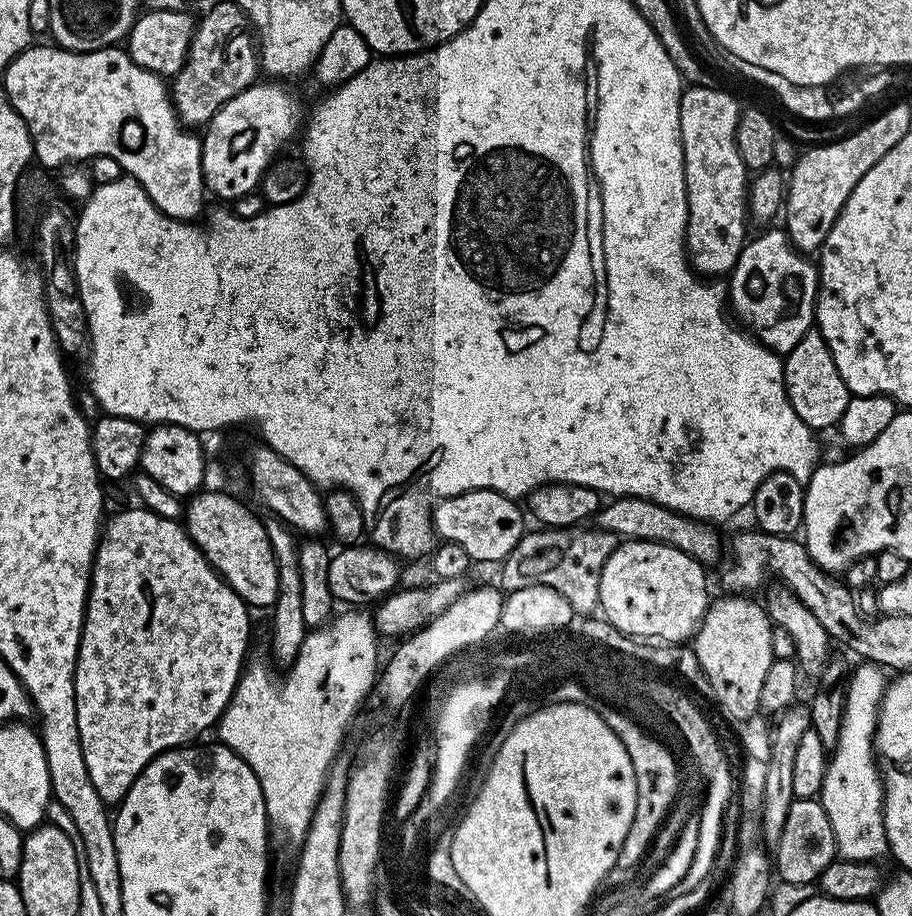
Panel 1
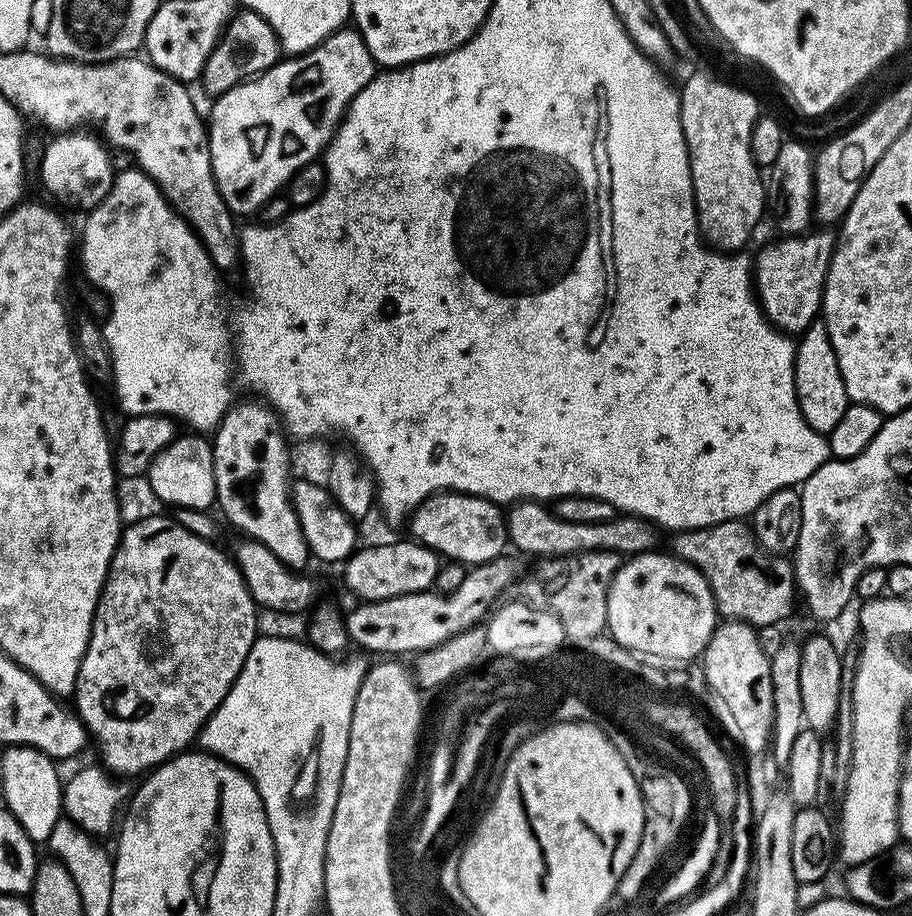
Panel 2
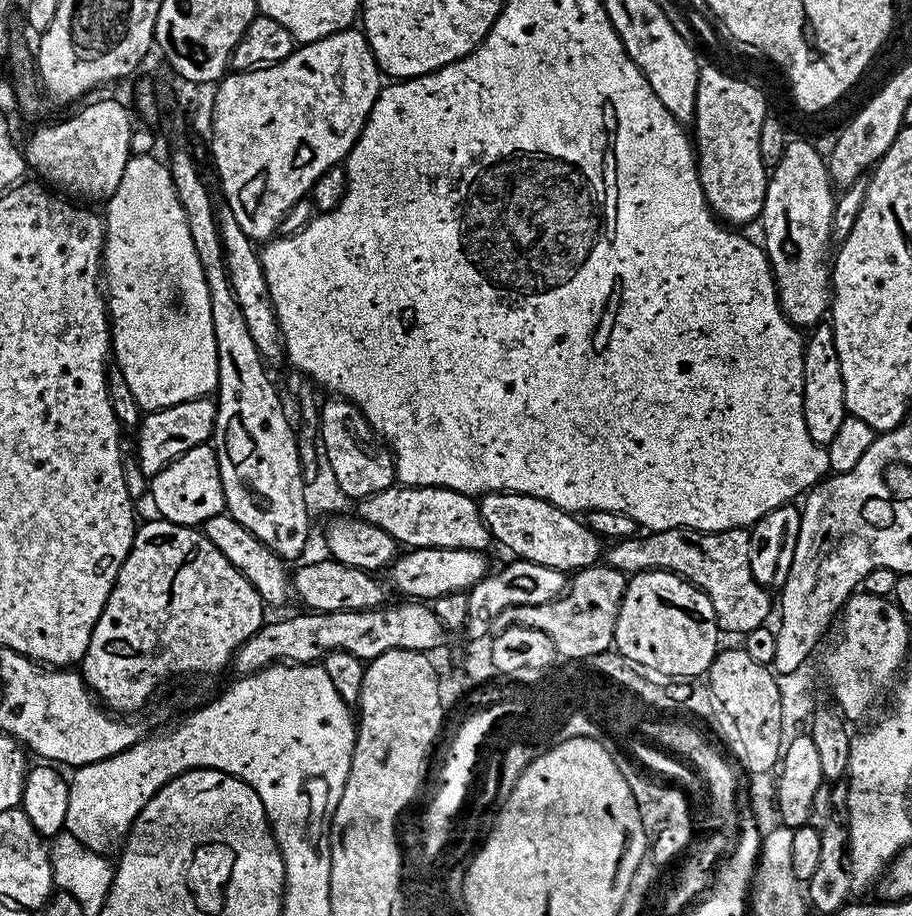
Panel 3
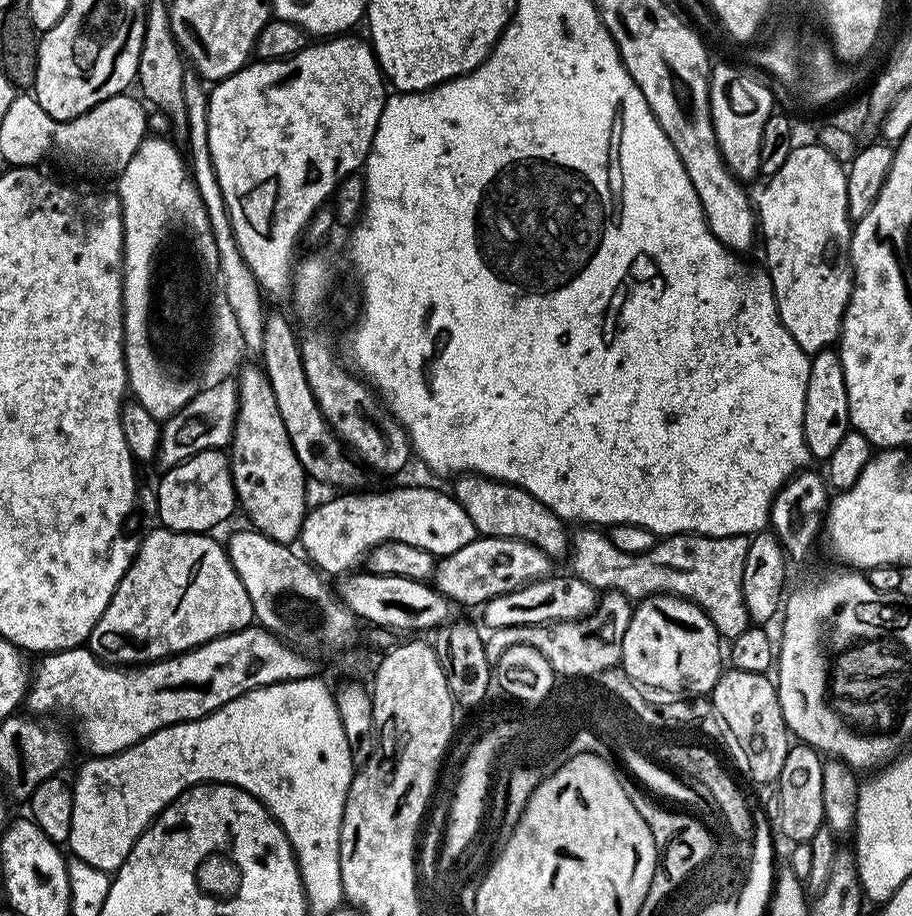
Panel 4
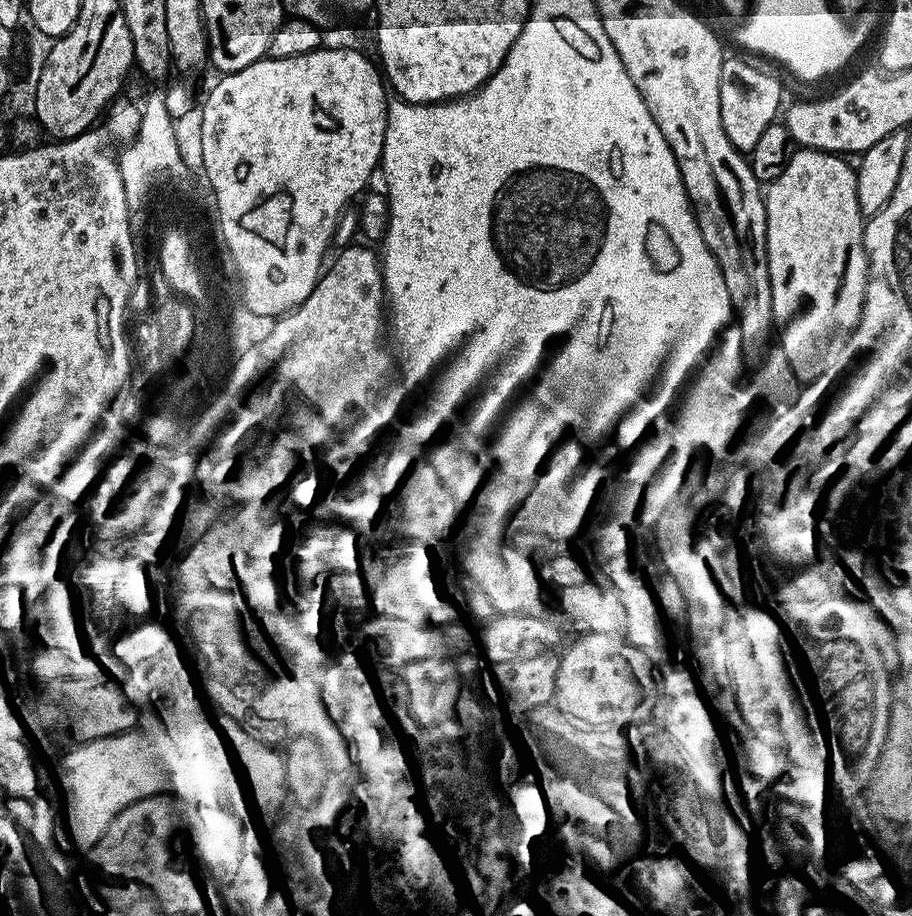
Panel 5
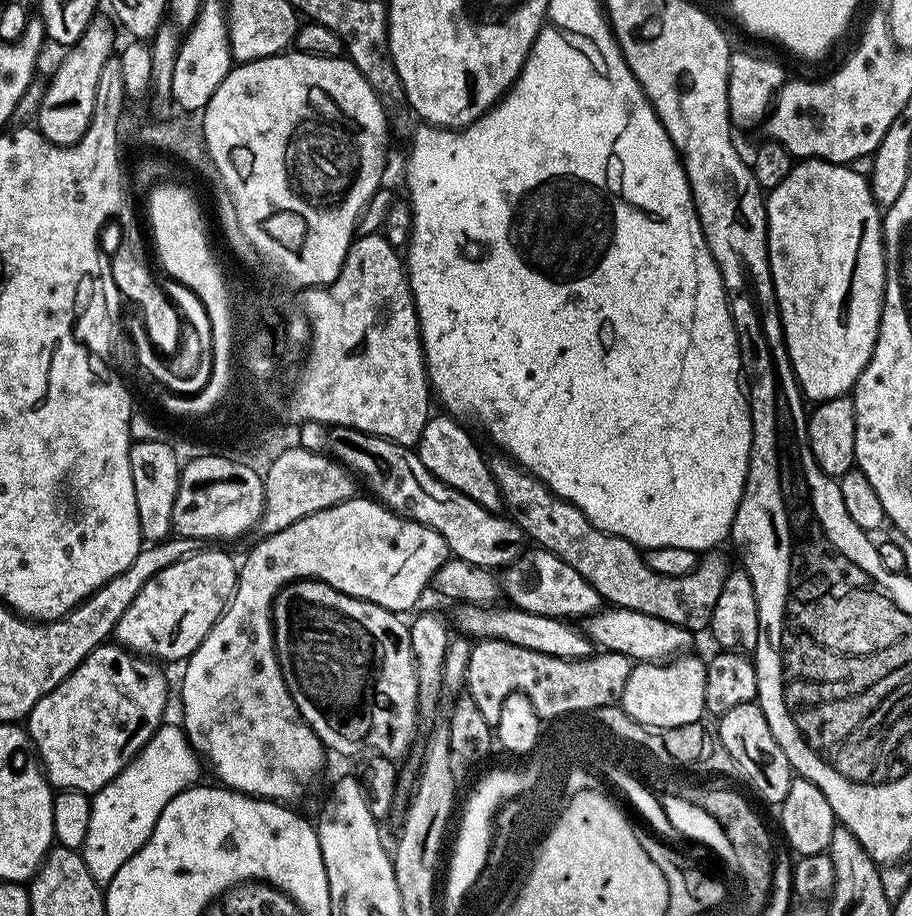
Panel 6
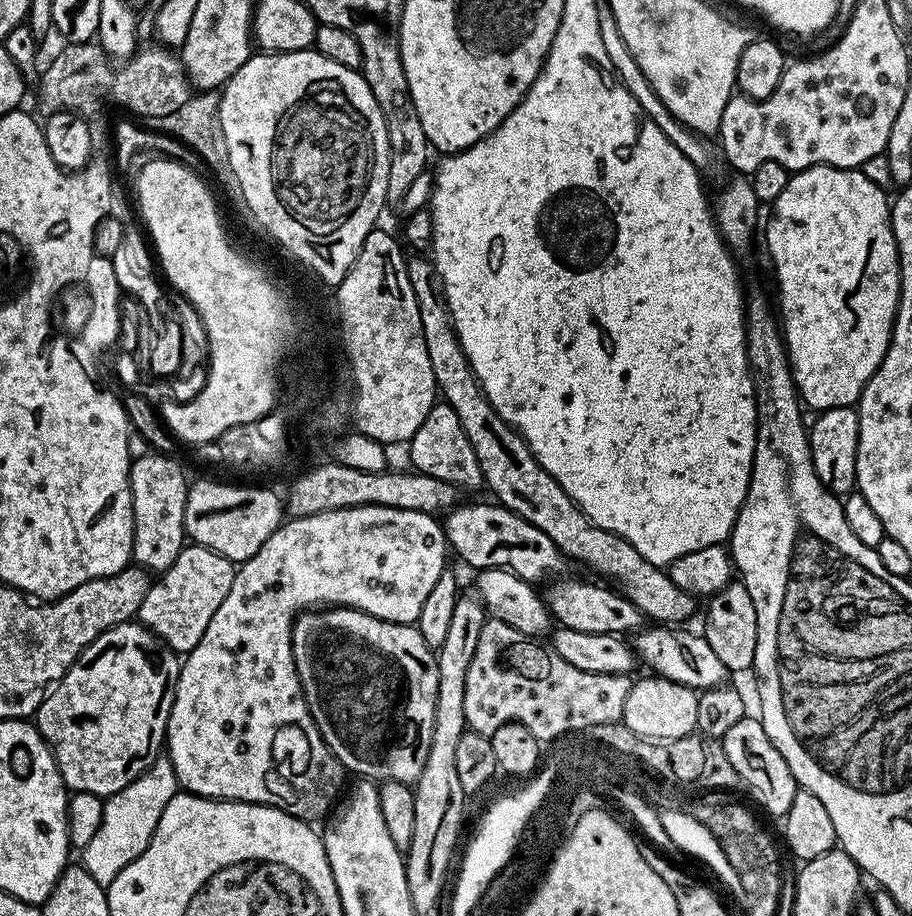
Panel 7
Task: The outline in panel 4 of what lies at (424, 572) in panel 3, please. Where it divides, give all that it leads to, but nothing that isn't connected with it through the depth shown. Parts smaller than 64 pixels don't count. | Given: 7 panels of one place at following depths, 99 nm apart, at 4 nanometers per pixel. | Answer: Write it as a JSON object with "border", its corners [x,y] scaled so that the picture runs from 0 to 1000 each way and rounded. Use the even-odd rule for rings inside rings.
{"border":[[[526,585],[500,603],[484,606],[477,612],[476,641],[492,656],[530,662],[543,651],[554,650],[586,633],[600,630],[606,623],[605,616],[606,612],[598,603],[591,603],[571,590]]]}

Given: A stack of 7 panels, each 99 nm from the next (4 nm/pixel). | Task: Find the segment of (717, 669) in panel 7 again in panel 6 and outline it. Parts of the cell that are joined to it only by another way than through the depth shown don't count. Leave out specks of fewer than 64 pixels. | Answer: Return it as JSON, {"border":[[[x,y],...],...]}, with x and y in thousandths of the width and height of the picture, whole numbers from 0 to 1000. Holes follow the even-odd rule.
{"border":[[[666,663],[639,676],[638,688],[643,695],[661,711],[680,713],[695,723],[726,723],[753,713],[758,707],[760,691],[739,683],[729,676],[703,667]]]}

